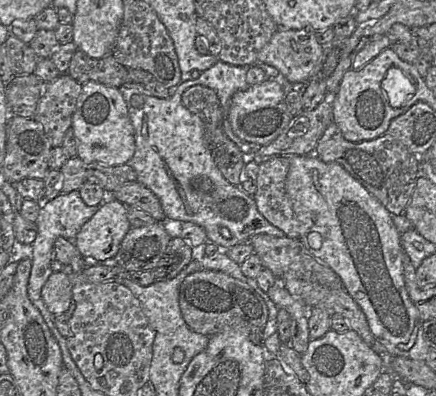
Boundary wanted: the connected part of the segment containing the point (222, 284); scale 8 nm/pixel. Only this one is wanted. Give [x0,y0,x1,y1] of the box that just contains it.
[179,270,268,343]

